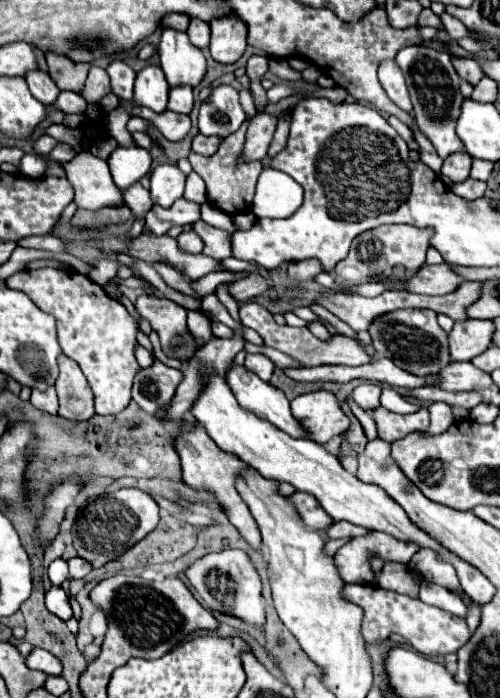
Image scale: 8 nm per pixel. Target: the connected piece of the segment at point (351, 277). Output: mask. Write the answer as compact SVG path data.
M389 224L389 226L379 226L377 230L367 230L365 234L353 240L353 246L347 258L343 258L335 266L337 282L345 286L353 286L353 284L361 284L369 280L379 280L379 278L391 276L391 268L397 264L405 266L407 274L411 276L425 264L425 252L429 248L431 236L433 236L433 230L421 230L409 224Z

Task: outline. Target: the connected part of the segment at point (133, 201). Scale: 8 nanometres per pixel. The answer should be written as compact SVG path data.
M139 182L133 184L122 194L125 203L136 218L145 217L147 212L154 205L150 198L149 191L145 189Z

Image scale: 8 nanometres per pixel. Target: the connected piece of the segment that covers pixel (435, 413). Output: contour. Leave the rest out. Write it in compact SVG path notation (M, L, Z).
M433 402L429 406L429 414L431 414L431 426L429 426L427 434L441 434L455 422L451 406L445 402Z

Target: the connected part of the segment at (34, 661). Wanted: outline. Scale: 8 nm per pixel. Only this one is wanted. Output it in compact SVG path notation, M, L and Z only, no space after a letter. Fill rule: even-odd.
M33 648L29 652L29 656L25 658L25 664L33 670L39 670L39 672L45 672L49 676L59 676L61 674L61 662L49 654L47 650L41 650L41 648Z

